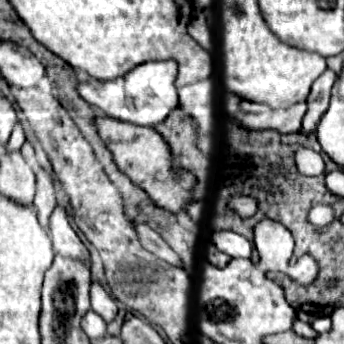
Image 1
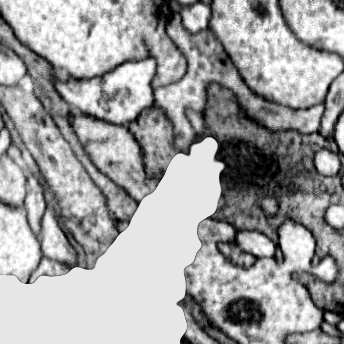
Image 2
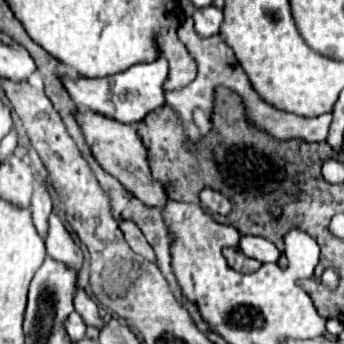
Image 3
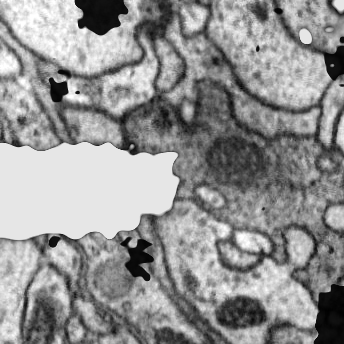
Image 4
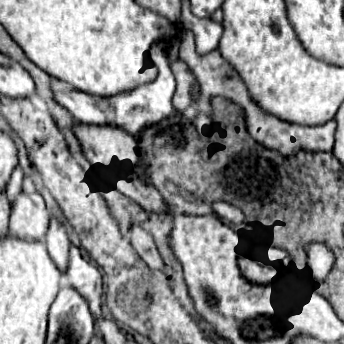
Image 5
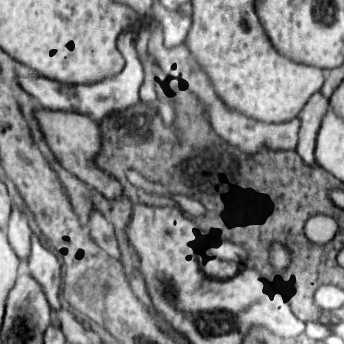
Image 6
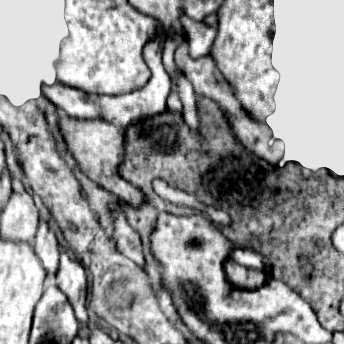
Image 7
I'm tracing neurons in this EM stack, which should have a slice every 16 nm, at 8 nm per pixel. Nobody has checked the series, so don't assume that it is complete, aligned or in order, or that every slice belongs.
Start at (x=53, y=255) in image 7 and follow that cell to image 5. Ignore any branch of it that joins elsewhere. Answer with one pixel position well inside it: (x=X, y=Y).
(x=57, y=243)

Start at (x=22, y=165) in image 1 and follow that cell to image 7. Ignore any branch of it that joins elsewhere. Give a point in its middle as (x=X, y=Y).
(x=19, y=222)

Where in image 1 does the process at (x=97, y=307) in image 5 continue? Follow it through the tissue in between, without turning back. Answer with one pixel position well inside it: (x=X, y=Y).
(x=65, y=243)

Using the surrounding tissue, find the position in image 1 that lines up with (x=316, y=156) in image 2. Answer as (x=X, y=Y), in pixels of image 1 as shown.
(x=297, y=156)

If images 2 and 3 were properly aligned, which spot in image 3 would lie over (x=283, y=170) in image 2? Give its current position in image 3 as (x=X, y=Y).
(x=290, y=177)

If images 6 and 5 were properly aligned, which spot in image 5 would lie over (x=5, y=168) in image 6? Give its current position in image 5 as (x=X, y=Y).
(x=42, y=183)

